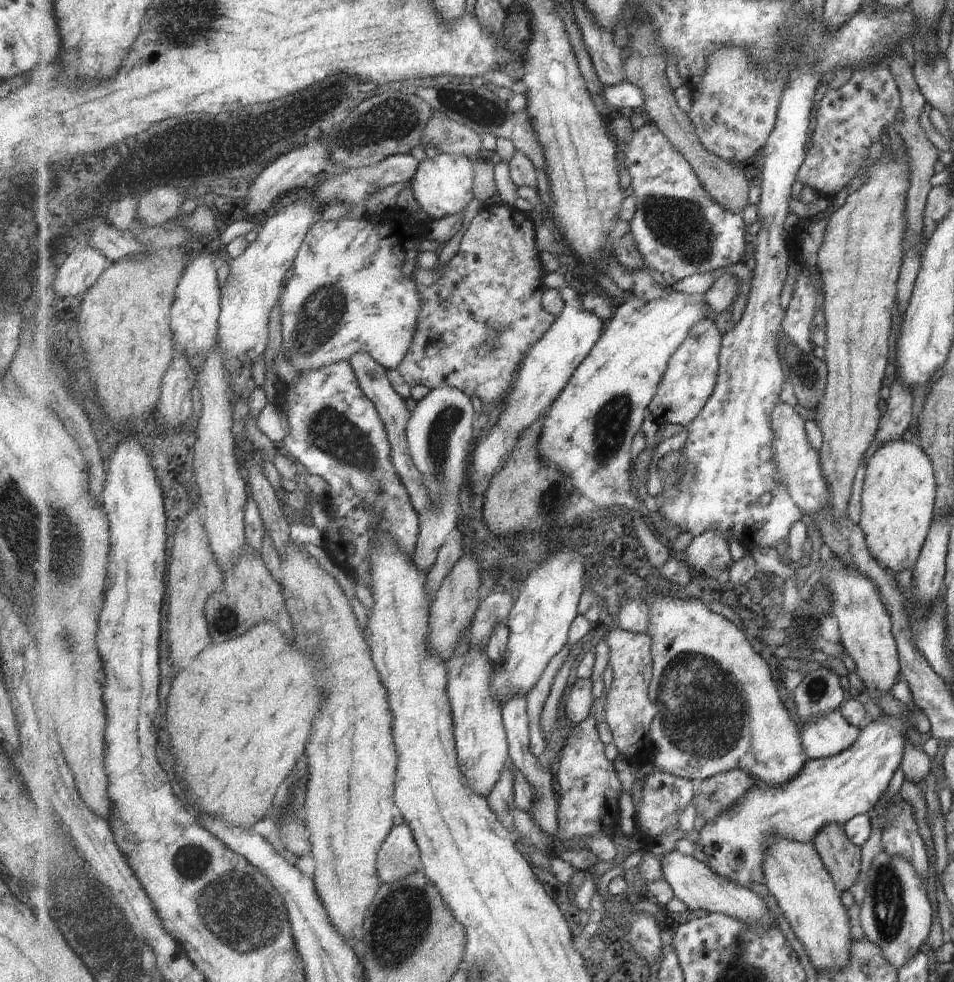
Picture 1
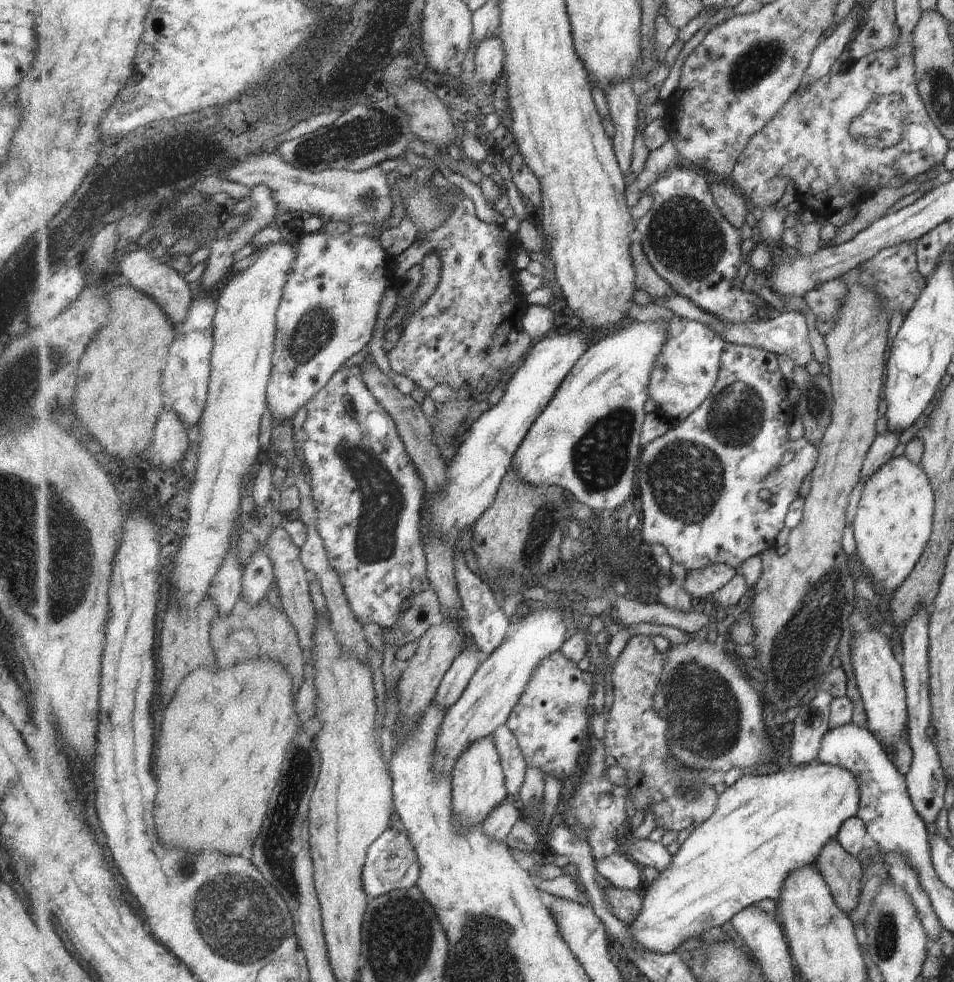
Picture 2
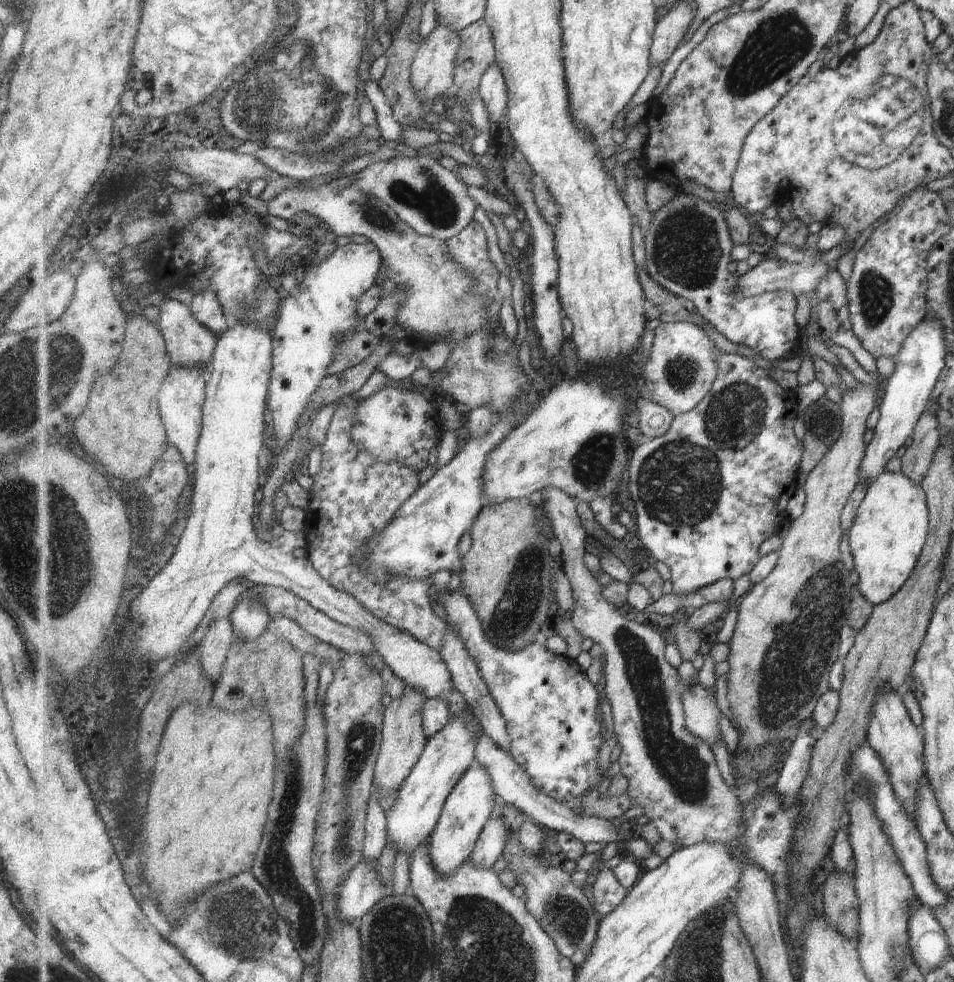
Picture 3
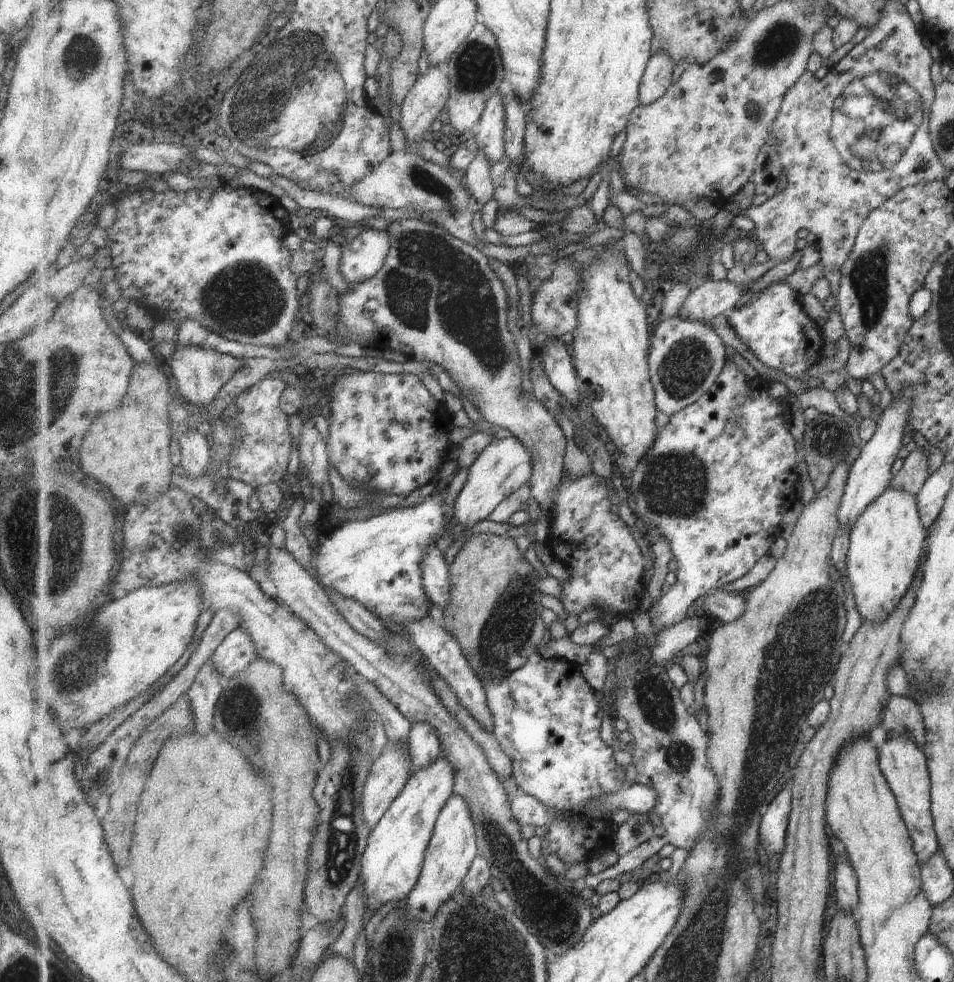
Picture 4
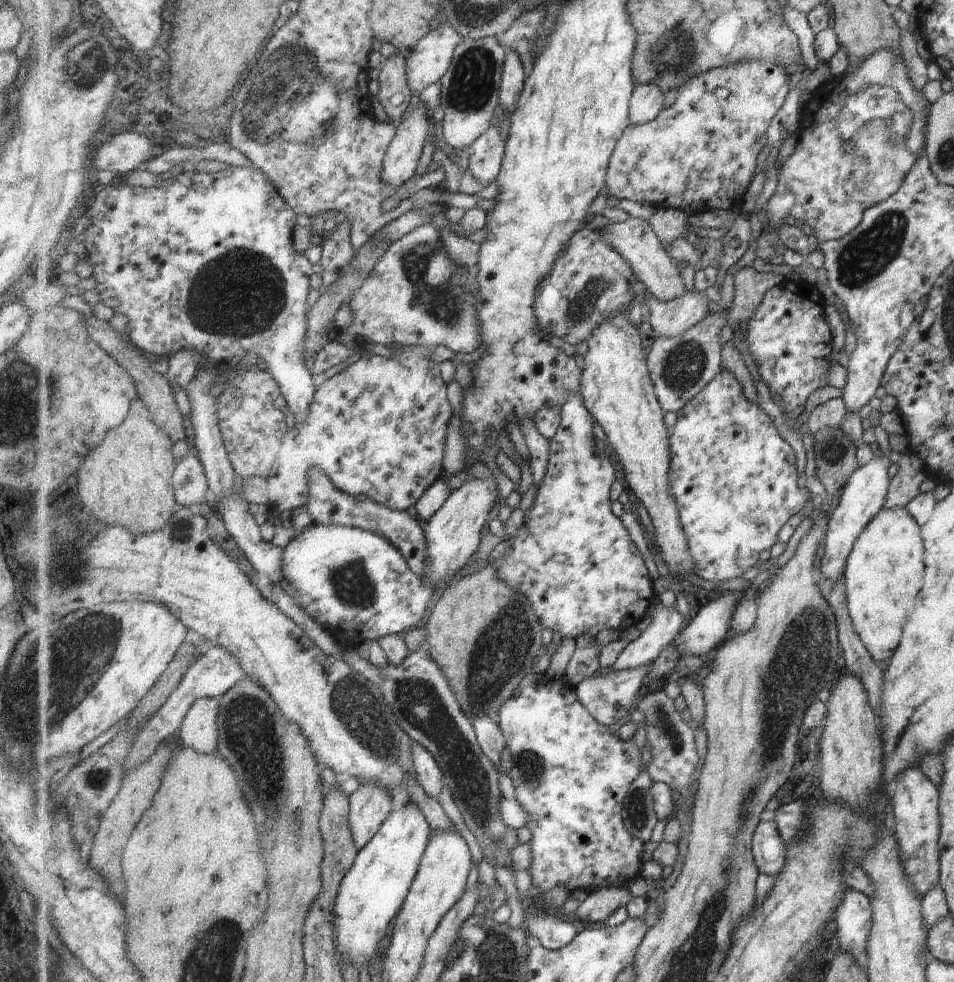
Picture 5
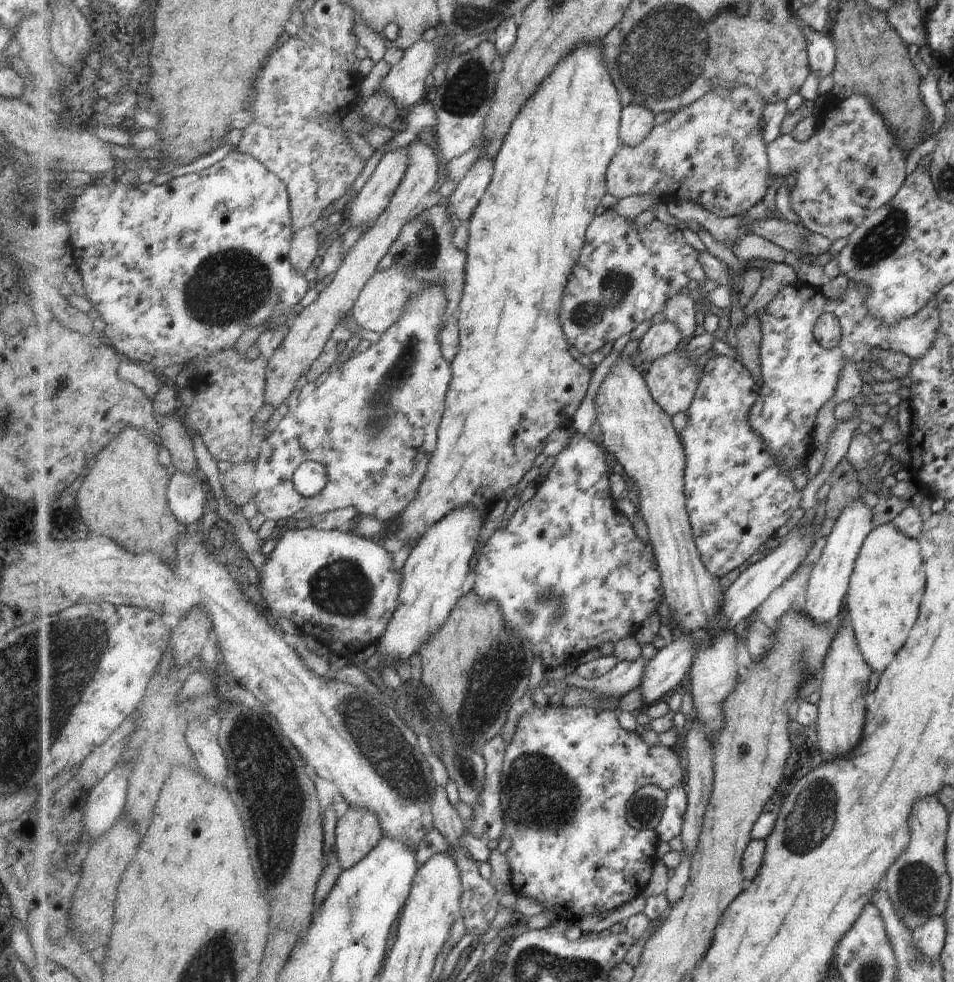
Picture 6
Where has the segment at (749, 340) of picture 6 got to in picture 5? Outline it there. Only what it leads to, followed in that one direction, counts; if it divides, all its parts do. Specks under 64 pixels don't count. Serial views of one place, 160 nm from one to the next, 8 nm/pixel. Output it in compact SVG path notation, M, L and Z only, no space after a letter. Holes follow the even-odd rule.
M746 267L737 272L734 276L734 303L730 308L730 315L728 316L728 324L733 328L733 331L743 328L745 330L743 333L746 336L750 320L753 320L756 312L760 309L767 292L777 285L787 284L787 281L788 279L781 275L772 276L764 272L757 272L753 267Z

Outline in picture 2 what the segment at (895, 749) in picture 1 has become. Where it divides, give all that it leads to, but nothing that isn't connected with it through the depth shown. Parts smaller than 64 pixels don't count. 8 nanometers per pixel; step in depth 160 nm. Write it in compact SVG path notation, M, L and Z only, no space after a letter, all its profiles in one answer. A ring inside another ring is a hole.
M821 761L770 775L745 773L724 789L715 814L682 842L666 870L659 872L652 883L644 885L641 910L634 924L628 926L634 942L642 949L662 955L681 952L705 934L728 929L730 920L747 907L765 899L781 899L787 877L815 863L841 824L856 816L859 796L859 782L851 772Z

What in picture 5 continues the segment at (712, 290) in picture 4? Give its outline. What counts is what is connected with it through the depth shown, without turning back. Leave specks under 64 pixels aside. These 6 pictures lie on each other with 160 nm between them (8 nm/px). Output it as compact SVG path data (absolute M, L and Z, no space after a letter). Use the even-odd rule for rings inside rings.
M645 290L646 302L649 305L651 325L650 337L653 342L679 336L691 330L709 315L708 300L705 293L694 290L682 297L662 303Z

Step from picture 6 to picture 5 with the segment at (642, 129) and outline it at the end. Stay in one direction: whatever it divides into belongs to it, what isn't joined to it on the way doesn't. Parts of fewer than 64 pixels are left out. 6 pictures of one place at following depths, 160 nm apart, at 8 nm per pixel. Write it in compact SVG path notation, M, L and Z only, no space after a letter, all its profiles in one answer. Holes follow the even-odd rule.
M655 83L637 85L630 102L630 124L653 122L663 110L665 93Z

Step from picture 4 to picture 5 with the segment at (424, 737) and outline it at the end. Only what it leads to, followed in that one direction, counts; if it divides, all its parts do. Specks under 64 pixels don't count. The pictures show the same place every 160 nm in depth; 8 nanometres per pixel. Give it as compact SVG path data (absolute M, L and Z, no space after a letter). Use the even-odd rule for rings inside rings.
M414 741L412 751L420 785L431 798L437 799L437 796L443 792L444 772L435 757L422 744Z

